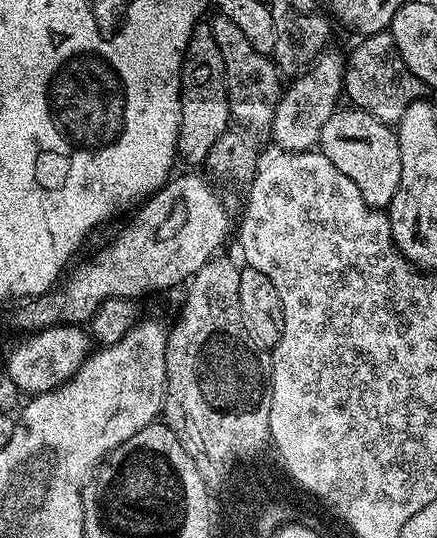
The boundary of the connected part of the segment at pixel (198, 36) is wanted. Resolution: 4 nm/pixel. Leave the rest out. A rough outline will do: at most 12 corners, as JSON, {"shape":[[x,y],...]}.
{"shape":[[210,24],[191,32],[179,73],[188,166],[232,124],[225,59]]}

